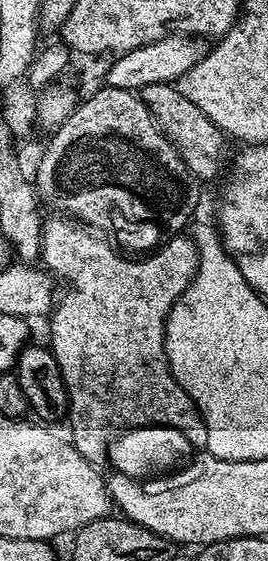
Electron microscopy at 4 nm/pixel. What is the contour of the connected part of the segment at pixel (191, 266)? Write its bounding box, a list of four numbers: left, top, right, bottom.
[40,216,208,464]

